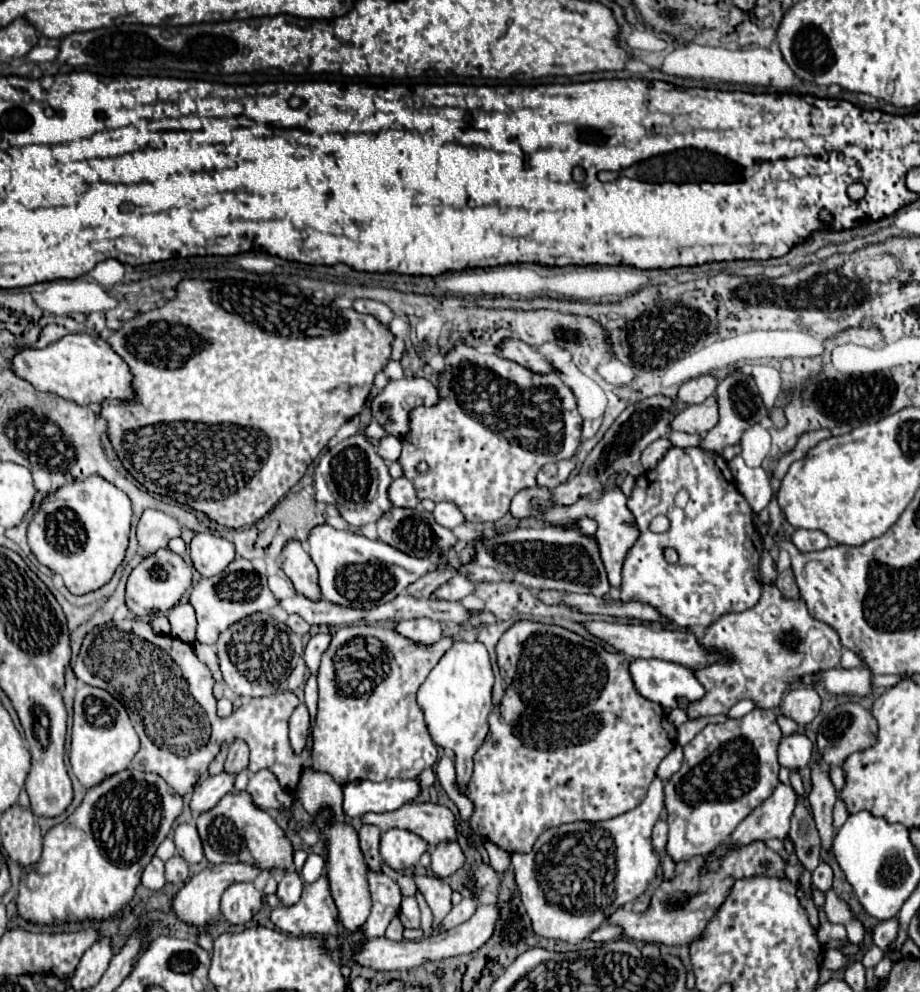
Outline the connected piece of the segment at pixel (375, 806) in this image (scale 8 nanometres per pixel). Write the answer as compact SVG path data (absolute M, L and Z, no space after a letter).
M358 780L344 784L344 814L346 816L362 816L366 812L390 812L400 808L400 804L412 802L420 786L416 780Z

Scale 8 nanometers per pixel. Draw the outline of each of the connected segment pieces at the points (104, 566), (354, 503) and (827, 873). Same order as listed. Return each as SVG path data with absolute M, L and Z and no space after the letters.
M92 474L86 480L68 482L60 486L54 494L48 494L44 498L44 502L40 504L28 526L28 546L40 564L48 566L52 572L64 578L64 584L72 594L86 594L104 586L124 560L130 534L130 518L132 518L130 498L102 476Z
M356 434L338 442L320 458L314 480L316 500L334 504L342 514L350 512L350 516L360 516L370 510L372 502L376 502L378 496L384 494L382 490L388 488L390 480L392 478L388 474L388 466L376 454L370 440L364 434Z
M820 862L820 866L818 866L818 868L814 870L814 874L812 874L812 882L814 882L814 886L816 886L818 890L828 892L828 890L832 888L832 868L830 868L830 864Z

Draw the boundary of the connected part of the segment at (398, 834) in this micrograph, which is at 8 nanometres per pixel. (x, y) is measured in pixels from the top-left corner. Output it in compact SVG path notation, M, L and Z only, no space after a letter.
M392 828L384 832L380 840L382 860L394 870L406 870L416 866L426 850L428 844L420 836L400 828Z

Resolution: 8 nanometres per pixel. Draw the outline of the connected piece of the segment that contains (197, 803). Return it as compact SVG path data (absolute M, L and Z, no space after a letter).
M222 770L220 774L208 776L200 784L196 784L192 802L190 802L194 816L198 816L200 812L206 812L208 808L214 808L218 800L234 788L234 780L236 780L236 774Z

